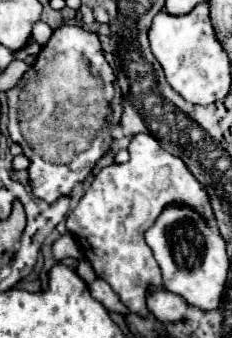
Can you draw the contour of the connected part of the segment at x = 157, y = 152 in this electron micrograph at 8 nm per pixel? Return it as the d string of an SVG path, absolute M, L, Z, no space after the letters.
M134 135L128 151L128 163L110 165L96 175L94 183L80 199L78 207L66 217L66 227L78 241L84 257L92 263L94 273L116 291L120 301L132 313L148 317L148 289L164 287L152 249L144 241L144 233L154 225L154 219L158 219L158 215L170 205L188 207L198 213L206 223L214 221L214 213L206 213L206 207L210 207L208 189L192 175L192 171L180 157L164 153L160 143L152 135Z

